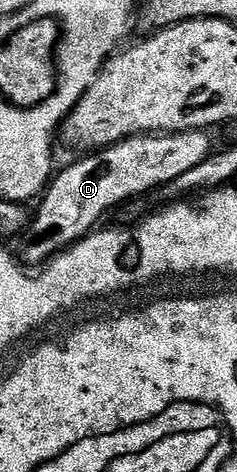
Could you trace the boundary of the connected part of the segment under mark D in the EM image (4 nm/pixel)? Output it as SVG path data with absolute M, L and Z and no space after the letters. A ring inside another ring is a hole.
M189 130L186 133L175 133L165 135L137 135L127 138L115 145L98 150L96 154L84 155L83 159L61 169L54 175L46 187L38 203L39 210L32 219L27 230L30 240L23 248L22 263L26 266L43 266L54 255L69 249L79 239L93 232L98 227L98 222L109 210L121 205L123 202L147 194L155 189L164 188L171 180L178 179L184 172L201 164L209 158L214 146L206 131Z

